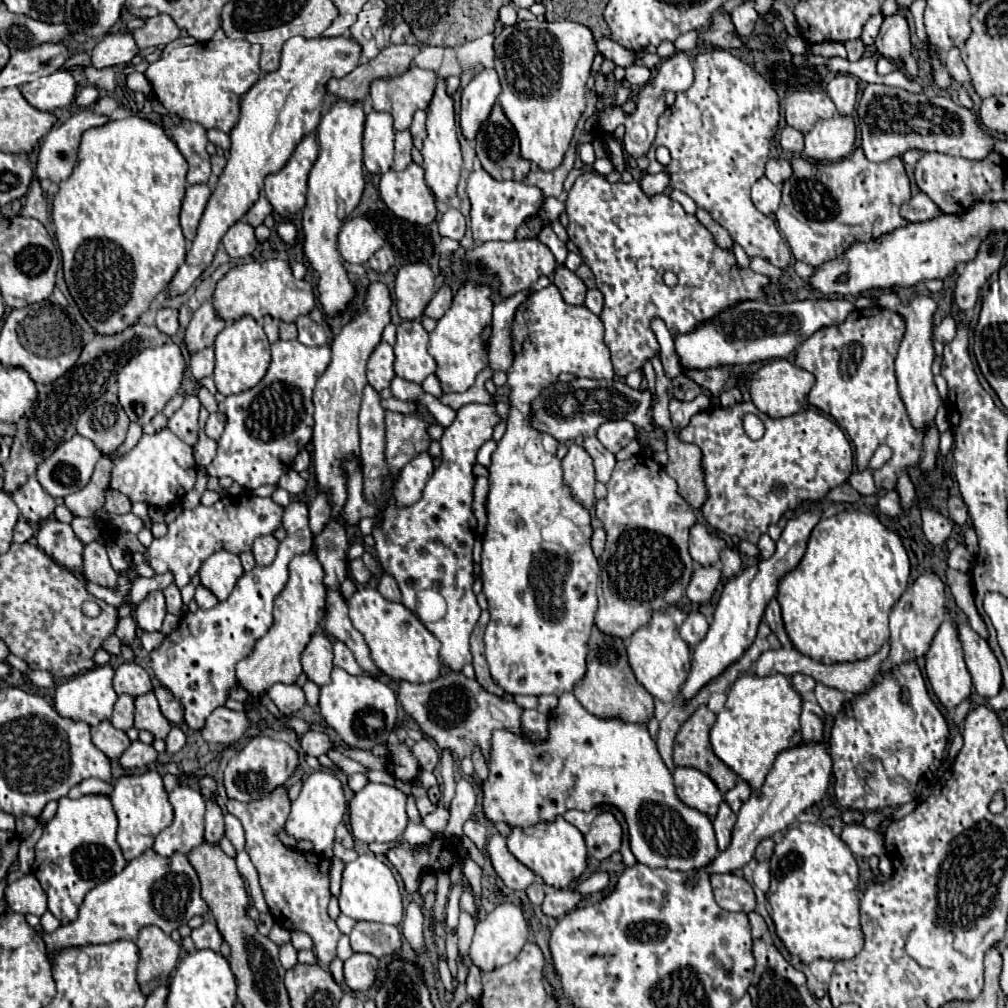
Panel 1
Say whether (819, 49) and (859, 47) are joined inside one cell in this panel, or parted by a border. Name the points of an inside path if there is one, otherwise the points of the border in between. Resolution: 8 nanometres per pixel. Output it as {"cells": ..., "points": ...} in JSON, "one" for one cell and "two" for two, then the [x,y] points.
{"cells":"two","points":[[843,43],[847,51],[847,59]]}

